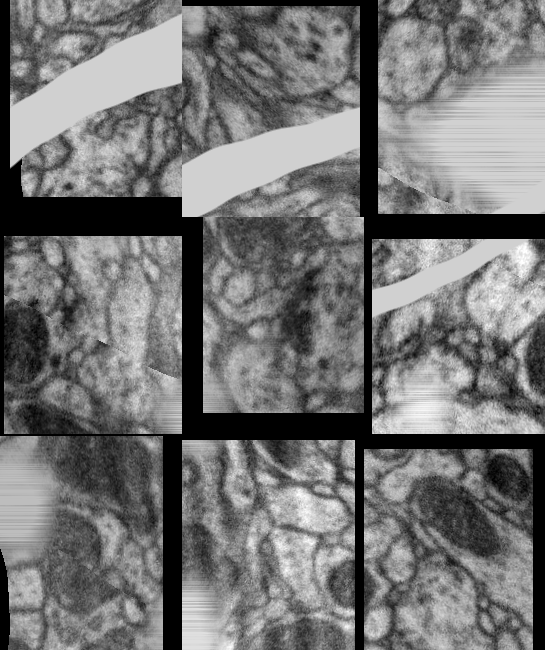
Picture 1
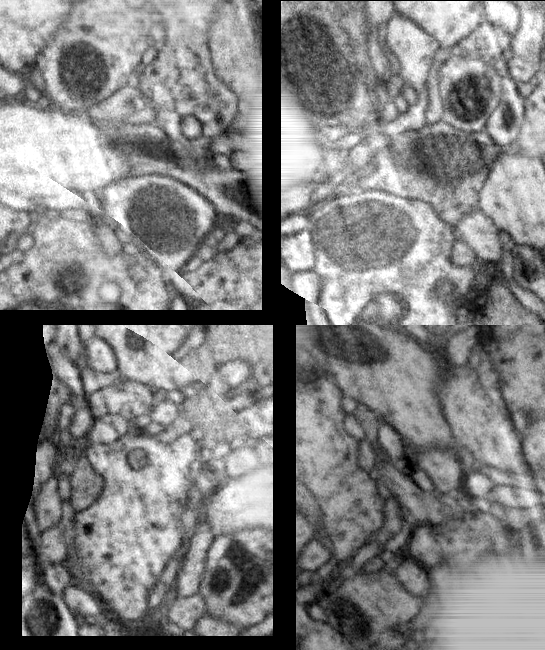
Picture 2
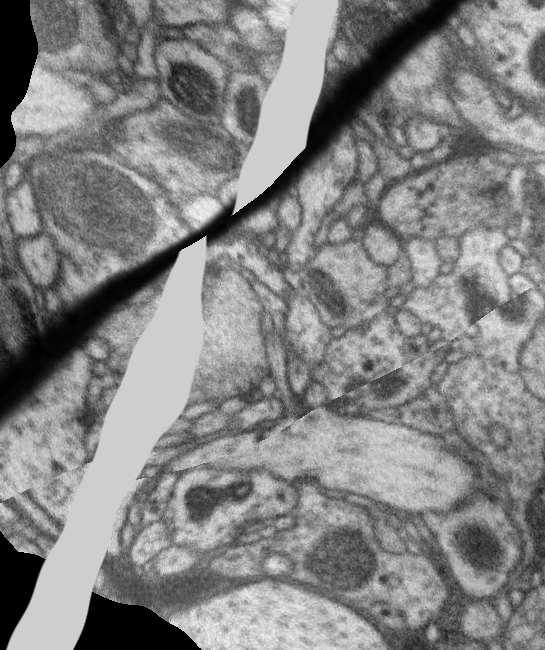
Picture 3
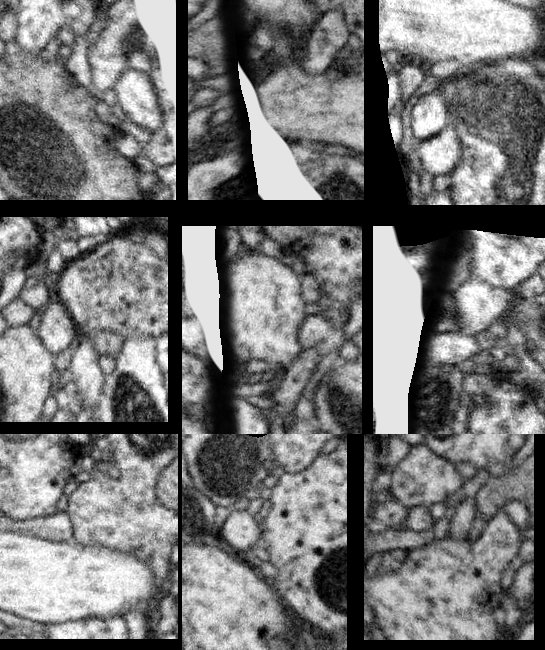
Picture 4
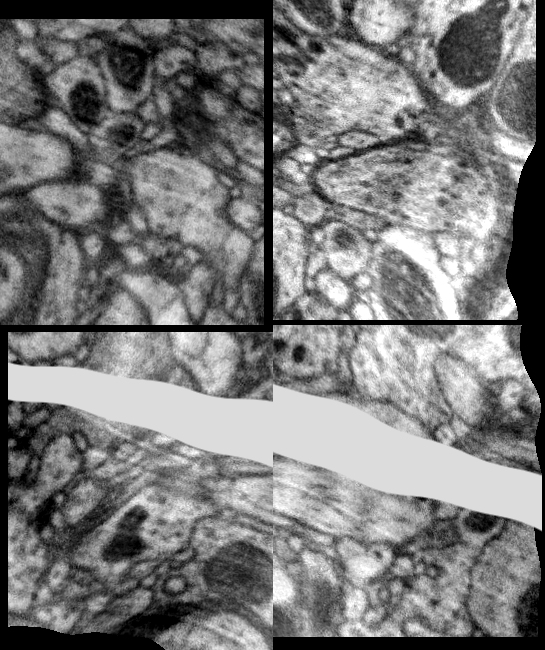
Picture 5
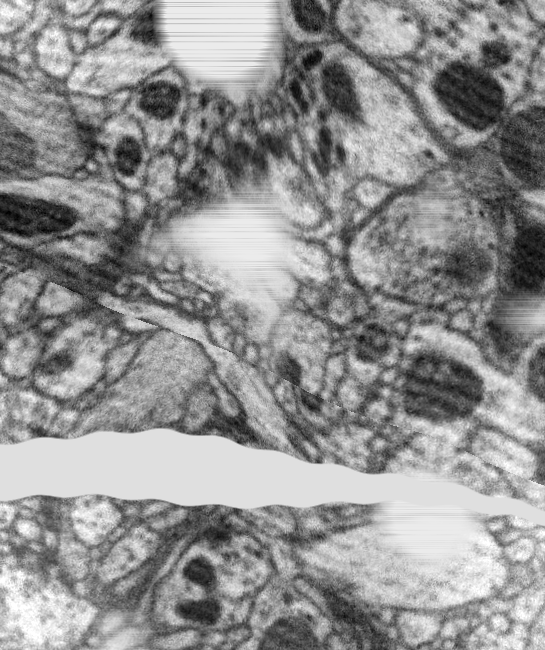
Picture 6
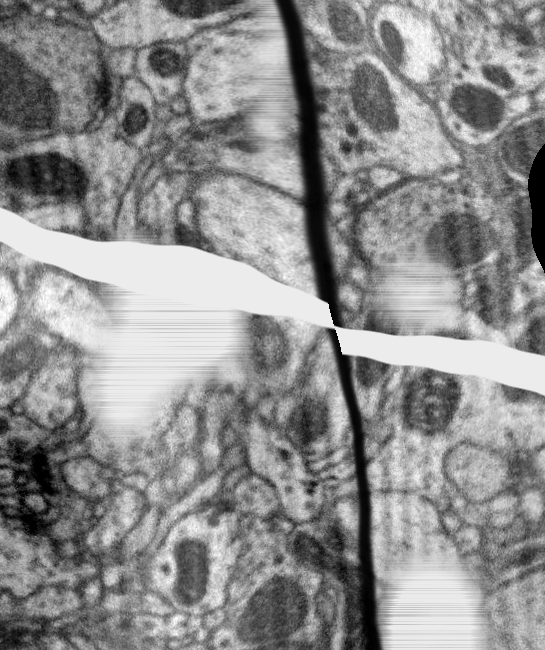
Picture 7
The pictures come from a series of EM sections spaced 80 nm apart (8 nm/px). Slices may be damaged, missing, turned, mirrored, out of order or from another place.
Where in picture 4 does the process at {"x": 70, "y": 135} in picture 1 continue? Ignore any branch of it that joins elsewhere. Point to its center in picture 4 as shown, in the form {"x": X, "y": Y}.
{"x": 437, "y": 619}

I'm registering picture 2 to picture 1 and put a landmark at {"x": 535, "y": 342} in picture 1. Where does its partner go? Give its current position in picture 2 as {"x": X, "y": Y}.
{"x": 63, "y": 58}

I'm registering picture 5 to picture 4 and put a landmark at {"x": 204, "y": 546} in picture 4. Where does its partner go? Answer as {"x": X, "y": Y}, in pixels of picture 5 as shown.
{"x": 329, "y": 28}

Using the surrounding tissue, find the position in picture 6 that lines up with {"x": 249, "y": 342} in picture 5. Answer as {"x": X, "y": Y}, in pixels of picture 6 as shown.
{"x": 280, "y": 400}

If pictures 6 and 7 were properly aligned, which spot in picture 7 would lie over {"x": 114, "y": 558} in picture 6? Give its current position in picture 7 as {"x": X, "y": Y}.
{"x": 108, "y": 524}

